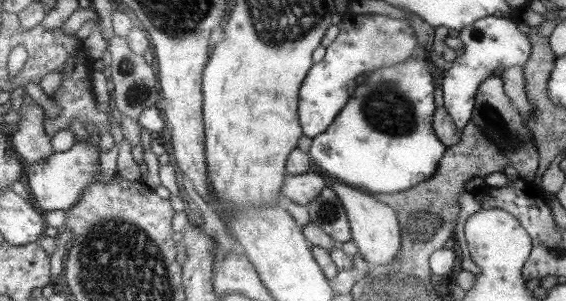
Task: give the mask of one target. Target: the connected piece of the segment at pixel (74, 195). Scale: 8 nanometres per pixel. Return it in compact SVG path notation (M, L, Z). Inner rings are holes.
M92 140L92 144L89 141L74 143L69 150L56 152L40 163L26 164L24 172L37 209L47 213L54 210L69 211L75 207L87 189L101 177L104 155L104 151Z

